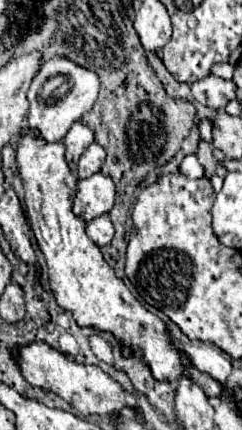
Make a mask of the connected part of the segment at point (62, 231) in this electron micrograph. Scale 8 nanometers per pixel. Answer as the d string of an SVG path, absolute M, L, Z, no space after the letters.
M30 127L22 131L16 145L16 161L26 189L24 201L30 229L46 257L50 289L58 305L66 311L72 311L78 325L110 331L124 343L126 355L130 355L134 349L140 349L156 379L176 381L182 375L190 375L190 379L194 379L194 383L198 383L208 397L222 393L222 385L206 373L198 371L196 367L182 367L180 353L172 347L172 337L166 331L166 325L134 299L124 281L118 279L102 259L98 245L86 235L86 221L72 213L72 185L68 185L70 167L64 159L64 153L64 143L48 143L40 137L38 129Z

